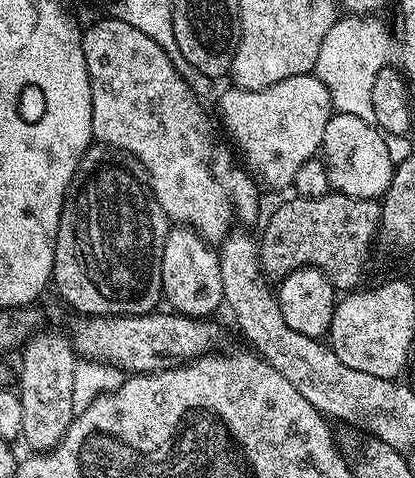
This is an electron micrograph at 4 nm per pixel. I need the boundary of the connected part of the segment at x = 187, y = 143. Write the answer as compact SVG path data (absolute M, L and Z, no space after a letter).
M114 17L99 19L91 28L88 26L83 33L83 48L91 82L94 142L104 147L116 147L118 151L132 155L144 167L151 191L172 224L189 227L204 237L230 236L235 211L251 207L259 199L255 192L256 180L242 166L239 168L235 164L230 149L223 144L224 136L215 132L210 117L203 112L204 104L174 67L165 49L153 38Z

